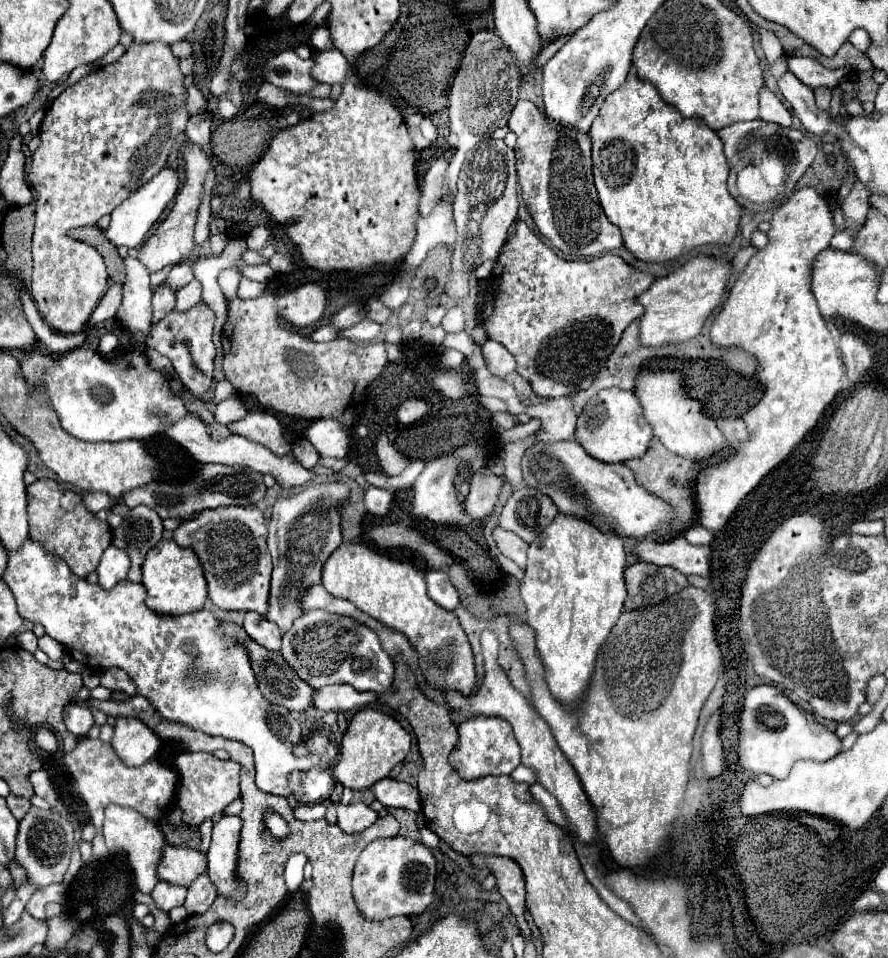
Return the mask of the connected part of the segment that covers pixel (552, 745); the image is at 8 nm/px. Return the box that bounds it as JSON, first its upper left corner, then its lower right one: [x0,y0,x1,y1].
[425,630,597,844]

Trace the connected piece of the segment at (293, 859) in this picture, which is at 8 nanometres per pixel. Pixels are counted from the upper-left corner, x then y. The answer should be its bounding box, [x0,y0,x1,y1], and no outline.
[285,852,307,894]

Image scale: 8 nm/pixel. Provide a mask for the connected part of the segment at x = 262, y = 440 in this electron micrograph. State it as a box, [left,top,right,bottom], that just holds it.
[229,412,291,454]

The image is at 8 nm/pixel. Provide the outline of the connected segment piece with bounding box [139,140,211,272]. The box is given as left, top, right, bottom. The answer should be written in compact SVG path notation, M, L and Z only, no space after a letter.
M187 140L183 150L183 160L185 160L185 180L183 186L177 192L177 198L173 200L173 208L167 214L167 218L159 224L159 228L153 232L153 236L143 244L143 248L139 250L139 260L151 270L157 272L169 264L179 264L185 262L191 256L193 250L193 228L197 222L197 212L199 212L199 204L203 198L203 184L205 178L211 170L211 160L205 156L205 152L199 148L199 144Z

